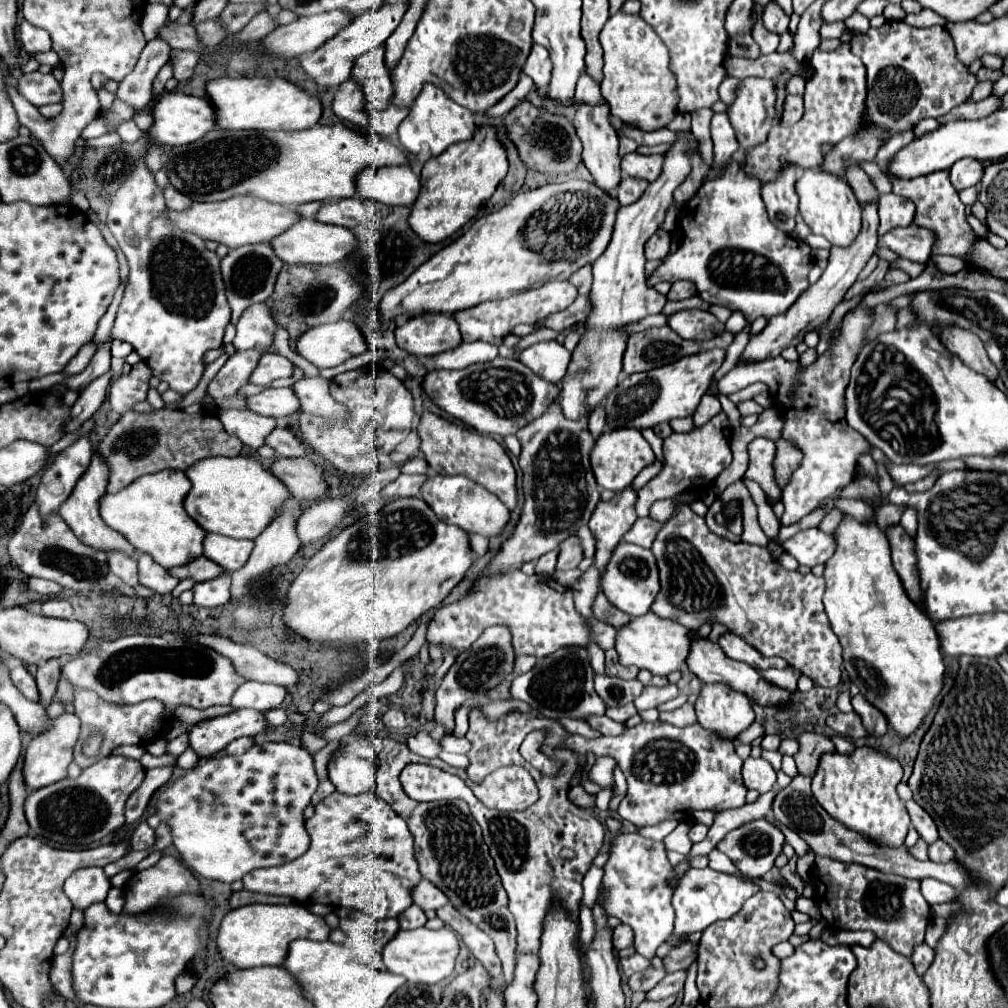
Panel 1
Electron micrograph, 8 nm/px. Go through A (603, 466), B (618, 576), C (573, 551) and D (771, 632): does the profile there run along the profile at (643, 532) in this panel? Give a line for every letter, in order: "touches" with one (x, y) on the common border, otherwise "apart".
A: apart
B: touches (636, 544)
C: apart
D: touches (656, 535)

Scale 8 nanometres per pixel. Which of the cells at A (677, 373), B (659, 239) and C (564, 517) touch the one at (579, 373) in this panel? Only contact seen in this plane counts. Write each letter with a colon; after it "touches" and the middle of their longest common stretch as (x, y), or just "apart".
A: touches (612, 389)
B: touches (646, 242)
C: touches (566, 416)

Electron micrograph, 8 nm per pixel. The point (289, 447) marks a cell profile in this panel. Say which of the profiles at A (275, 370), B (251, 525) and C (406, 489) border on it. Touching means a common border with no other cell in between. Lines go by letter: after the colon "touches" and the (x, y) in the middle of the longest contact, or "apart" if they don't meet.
A: apart
B: apart
C: apart

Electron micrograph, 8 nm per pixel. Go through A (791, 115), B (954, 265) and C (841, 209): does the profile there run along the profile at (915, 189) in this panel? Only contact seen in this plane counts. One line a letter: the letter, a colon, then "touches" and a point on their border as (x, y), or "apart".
A: apart
B: touches (949, 254)
C: apart

